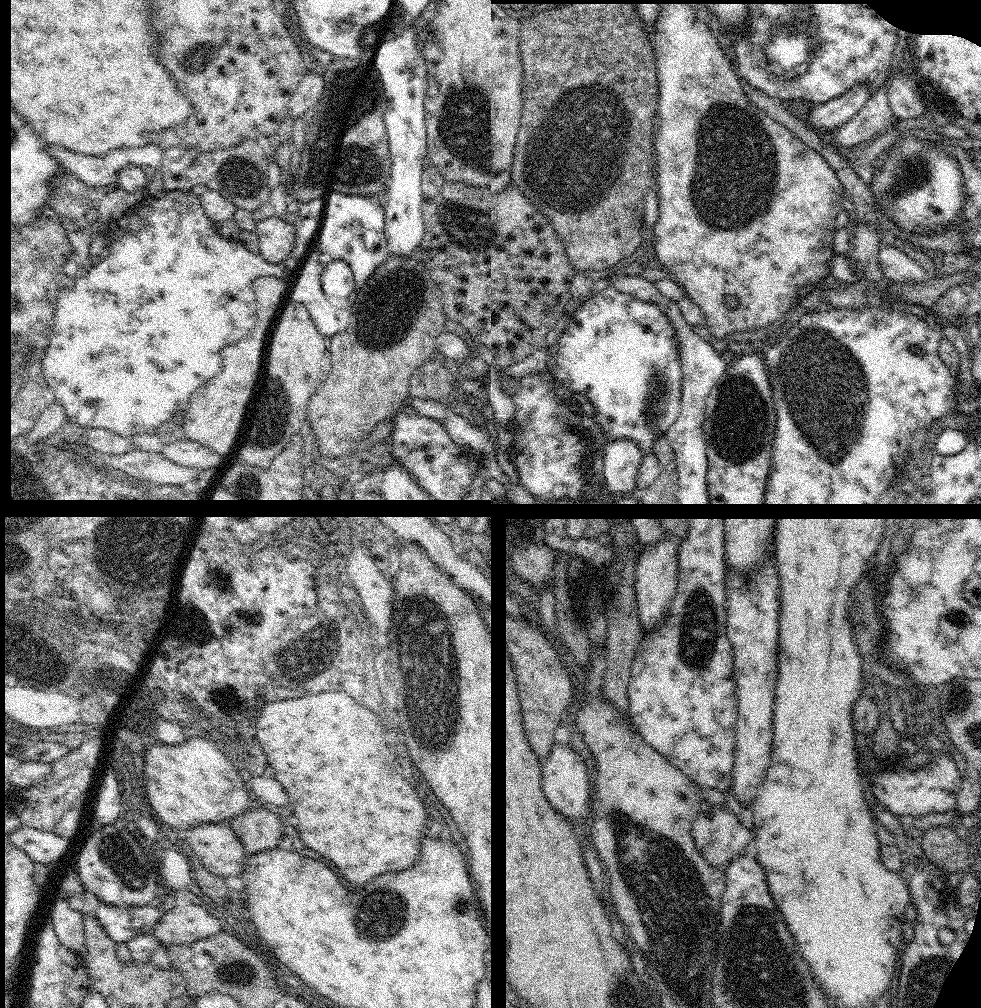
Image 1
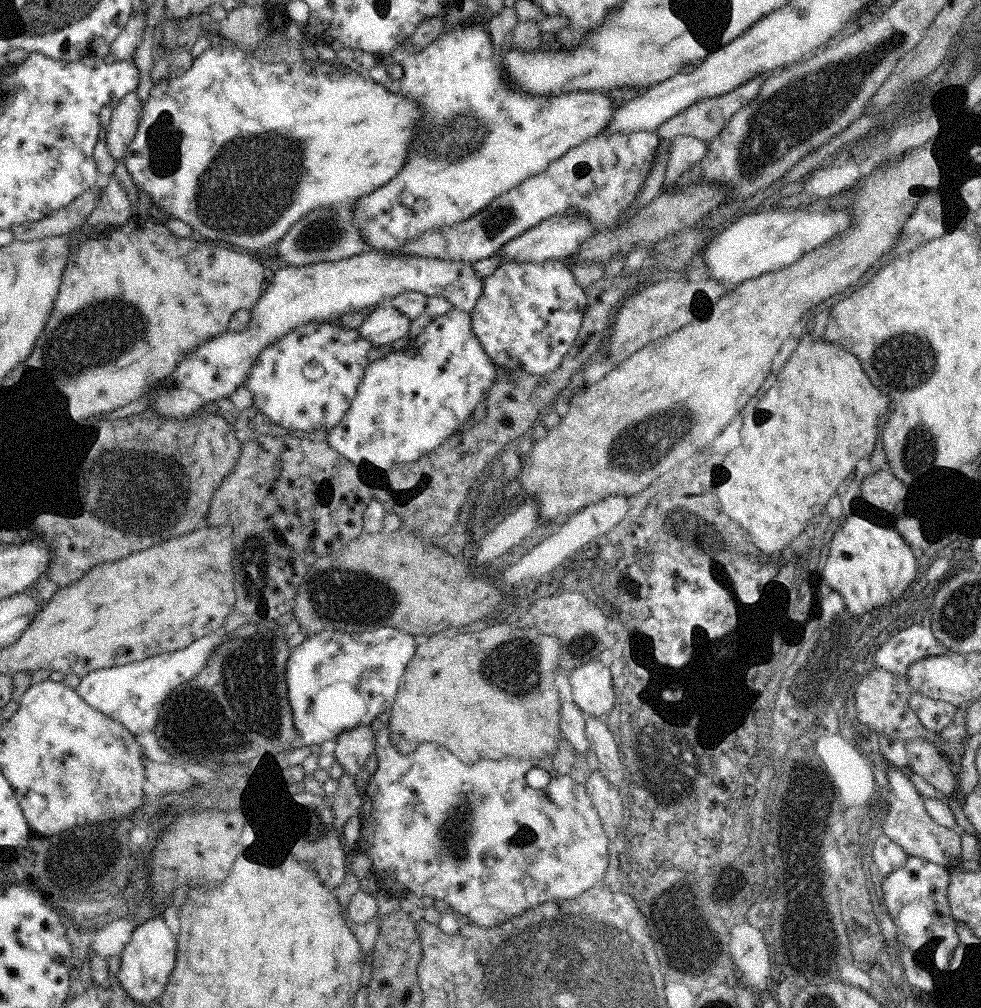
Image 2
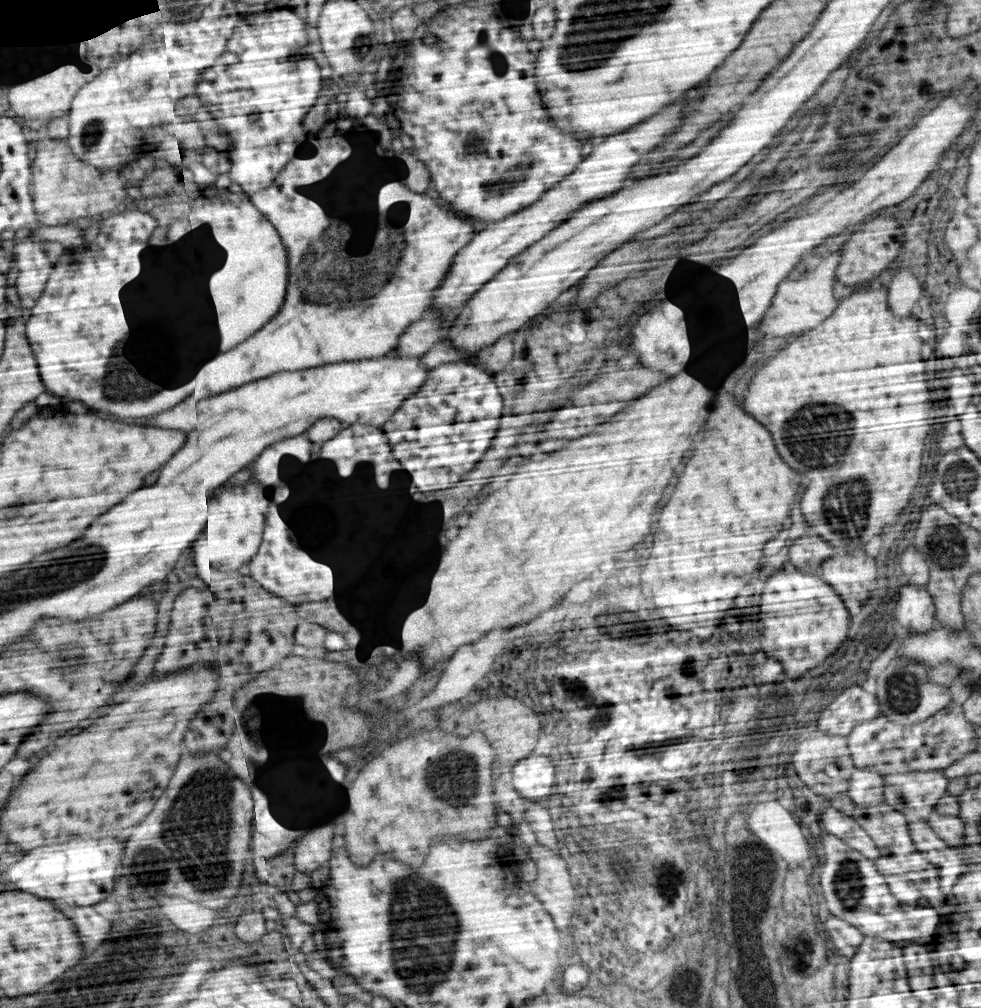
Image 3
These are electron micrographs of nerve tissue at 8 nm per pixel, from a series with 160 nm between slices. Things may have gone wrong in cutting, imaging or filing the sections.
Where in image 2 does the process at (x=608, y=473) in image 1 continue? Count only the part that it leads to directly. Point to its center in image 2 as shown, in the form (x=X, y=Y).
(x=387, y=324)

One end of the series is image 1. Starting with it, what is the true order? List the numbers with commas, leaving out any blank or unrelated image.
1, 2, 3

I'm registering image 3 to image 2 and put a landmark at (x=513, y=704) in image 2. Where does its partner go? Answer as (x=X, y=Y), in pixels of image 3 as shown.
(x=460, y=820)

